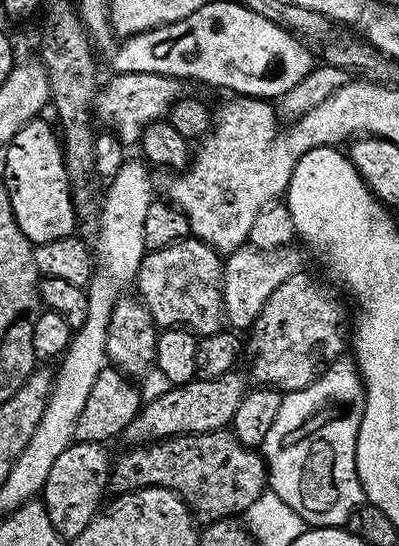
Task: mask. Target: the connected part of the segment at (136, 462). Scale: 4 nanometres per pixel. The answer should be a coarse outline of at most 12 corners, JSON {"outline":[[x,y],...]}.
{"outline":[[228,429],[137,444],[107,492],[179,493],[201,522],[242,515],[268,466]]}

